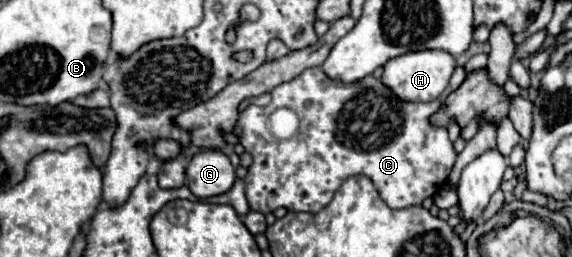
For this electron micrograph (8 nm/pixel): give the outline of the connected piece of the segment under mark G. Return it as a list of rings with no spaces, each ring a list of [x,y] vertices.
[[[212,149],[200,151],[192,157],[192,161],[186,167],[186,177],[190,191],[200,199],[222,195],[236,181],[230,159],[222,151]]]

